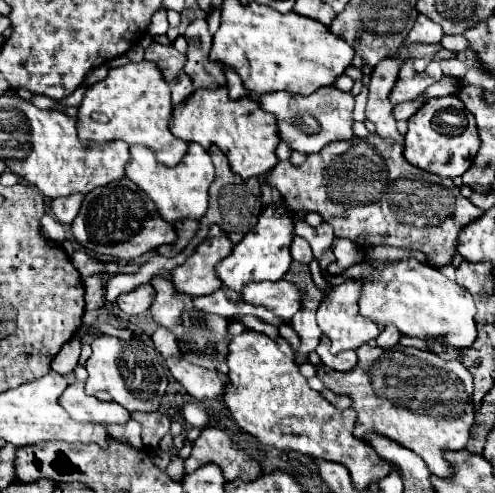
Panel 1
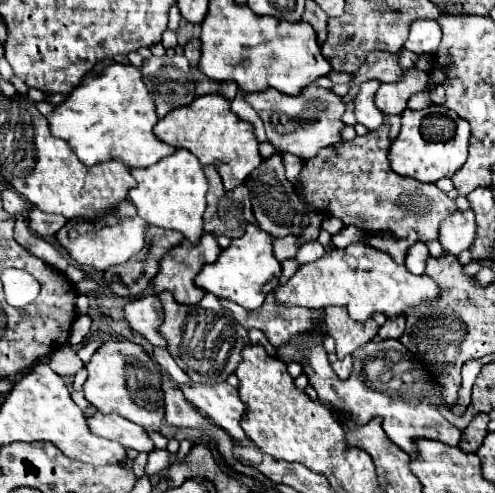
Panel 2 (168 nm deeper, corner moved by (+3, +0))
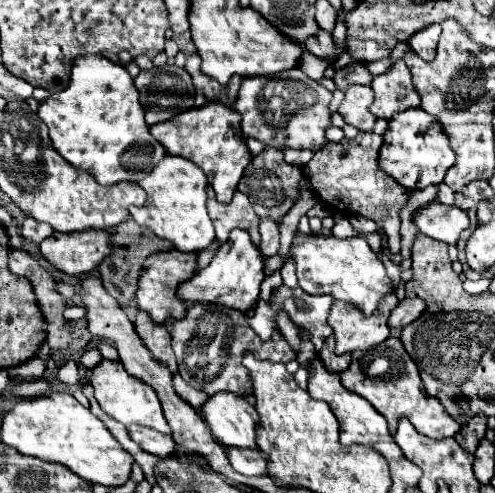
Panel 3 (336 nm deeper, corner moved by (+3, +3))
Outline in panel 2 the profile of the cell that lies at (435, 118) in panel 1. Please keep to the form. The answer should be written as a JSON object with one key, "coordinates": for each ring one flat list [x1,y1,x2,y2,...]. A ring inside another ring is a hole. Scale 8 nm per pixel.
{"coordinates":[[430,105,420,111,406,109,402,113,400,135,390,145,390,165,398,175,414,177,418,181,436,183,442,177,452,177,468,157,470,125,462,117,450,117,450,111,442,105]]}

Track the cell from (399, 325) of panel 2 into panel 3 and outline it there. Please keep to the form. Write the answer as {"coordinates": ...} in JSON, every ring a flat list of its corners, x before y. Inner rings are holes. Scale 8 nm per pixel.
{"coordinates":[[404,298,390,314,388,324,392,328,404,328,410,322,418,320,426,310,426,302,422,298]]}

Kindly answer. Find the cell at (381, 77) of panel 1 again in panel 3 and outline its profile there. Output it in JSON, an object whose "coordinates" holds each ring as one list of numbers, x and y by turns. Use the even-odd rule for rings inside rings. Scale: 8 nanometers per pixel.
{"coordinates":[[350,86,344,94,346,94,344,102,338,108,344,122,362,132,372,132,374,122,376,122,376,118,368,110,374,98,372,88,370,86]]}

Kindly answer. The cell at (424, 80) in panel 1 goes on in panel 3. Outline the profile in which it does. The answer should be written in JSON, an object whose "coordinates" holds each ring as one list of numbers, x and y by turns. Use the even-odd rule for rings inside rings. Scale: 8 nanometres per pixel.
{"coordinates":[[402,60,396,62,388,72,374,76,370,88,374,90,374,102,370,106,370,112,376,118,390,120,396,112,420,106,420,96,414,90,412,76,408,74,408,68]]}

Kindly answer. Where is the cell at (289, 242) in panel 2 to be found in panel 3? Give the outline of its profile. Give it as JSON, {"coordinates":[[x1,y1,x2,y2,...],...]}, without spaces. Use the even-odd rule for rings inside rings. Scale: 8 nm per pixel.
{"coordinates":[[260,218,260,236,262,236,262,242,260,242,260,252,270,258,278,252,278,246,280,246,280,232,278,232,278,224,272,220,272,218]]}

